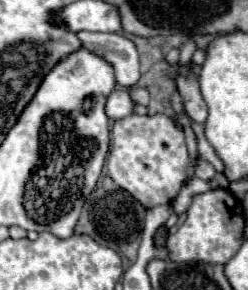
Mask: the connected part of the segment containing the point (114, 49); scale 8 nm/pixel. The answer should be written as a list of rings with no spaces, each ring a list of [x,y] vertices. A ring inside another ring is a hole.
[[[77,32],[77,38],[81,38],[83,48],[89,52],[105,58],[113,70],[117,84],[131,88],[139,80],[139,54],[135,44],[121,36],[121,34],[105,34],[105,32]]]

